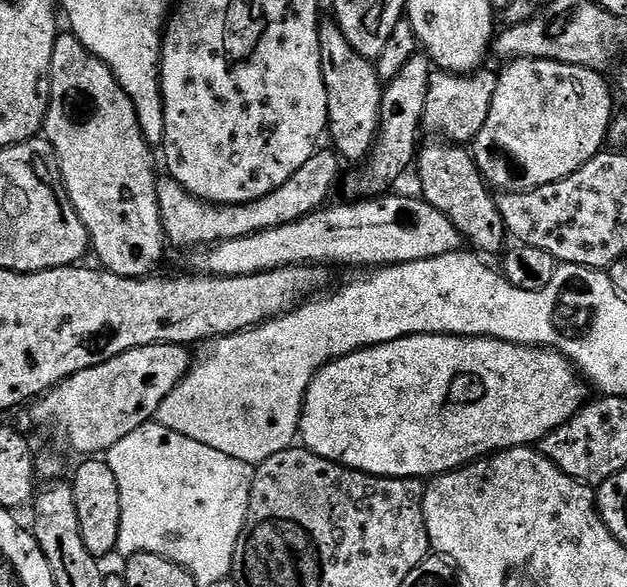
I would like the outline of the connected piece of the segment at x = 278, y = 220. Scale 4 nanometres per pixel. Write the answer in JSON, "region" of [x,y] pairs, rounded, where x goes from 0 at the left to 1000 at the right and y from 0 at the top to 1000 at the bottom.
{"region":[[[509,254],[501,259],[498,269],[485,274],[485,281],[478,281],[478,288],[472,288],[472,295],[466,295],[466,302],[459,302],[459,308],[453,308],[453,315],[447,315],[447,322],[440,322],[434,329],[427,329],[400,346],[375,346],[372,349],[329,346],[325,341],[314,339],[311,332],[300,329],[278,305],[270,302],[254,303],[252,348],[255,349],[255,370],[258,371],[258,399],[276,419],[279,414],[284,421],[327,424],[340,416],[356,414],[365,407],[407,400],[416,394],[440,390],[447,383],[459,383],[466,376],[478,376],[486,366],[496,366],[498,361],[509,358],[525,341],[520,337],[531,329],[533,317],[537,312],[541,317],[539,278],[542,279],[541,266],[531,256],[522,254],[518,257],[518,254]]]}

